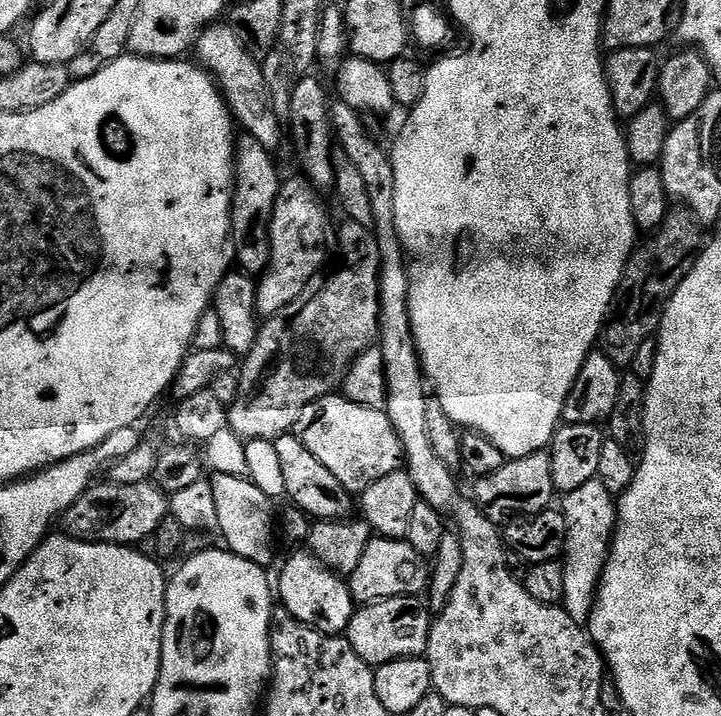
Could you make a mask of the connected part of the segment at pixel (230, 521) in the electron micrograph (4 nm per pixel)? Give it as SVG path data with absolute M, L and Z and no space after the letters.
M212 472L210 476L218 514L218 532L224 535L223 547L238 558L246 558L261 566L272 560L272 504L273 497L262 494L254 482L243 476Z

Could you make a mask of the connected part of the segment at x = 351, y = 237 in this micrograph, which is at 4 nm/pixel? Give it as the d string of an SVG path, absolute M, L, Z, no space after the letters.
M344 222L340 228L340 237L335 237L334 252L336 256L323 270L316 273L310 278L310 282L302 290L302 294L298 294L298 298L294 298L294 302L290 302L290 306L286 306L278 313L277 316L267 317L261 323L260 333L256 339L254 350L250 350L250 354L243 357L242 363L238 368L240 381L238 382L238 394L236 400L228 408L228 427L231 428L233 434L239 436L241 440L247 442L249 440L270 440L276 441L280 436L291 433L295 429L298 422L298 414L302 414L302 410L306 410L306 406L310 406L310 402L314 402L323 396L333 395L343 385L344 375L352 369L352 363L367 350L377 343L380 334L380 255L376 246L376 240L373 233L362 225Z

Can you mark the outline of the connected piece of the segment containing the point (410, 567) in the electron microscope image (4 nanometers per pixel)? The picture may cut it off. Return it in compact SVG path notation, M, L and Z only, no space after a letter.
M376 536L369 540L366 554L362 554L358 567L347 577L348 589L353 601L360 606L399 596L419 597L429 585L429 573L429 561L420 556L407 540Z

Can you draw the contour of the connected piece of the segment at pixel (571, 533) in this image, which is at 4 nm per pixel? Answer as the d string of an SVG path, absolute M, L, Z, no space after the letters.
M597 478L586 482L584 486L574 490L572 493L563 497L564 505L562 511L566 518L566 546L562 563L566 574L566 594L562 605L564 611L574 618L581 626L587 625L589 618L592 617L592 607L596 605L596 592L600 588L600 579L604 573L604 567L608 561L608 551L612 549L612 535L616 529L616 505L617 497L602 486Z

